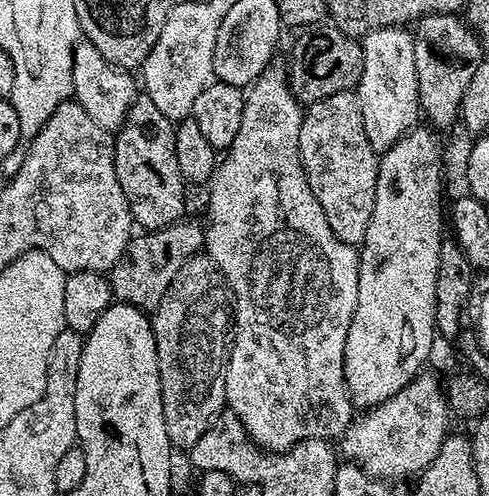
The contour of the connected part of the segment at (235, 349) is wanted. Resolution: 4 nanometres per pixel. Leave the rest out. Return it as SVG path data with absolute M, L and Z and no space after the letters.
M272 61L260 73L256 82L250 84L245 92L244 118L240 121L240 133L236 133L236 141L221 156L214 169L214 177L208 184L210 190L210 220L205 220L205 254L220 269L220 273L230 284L234 317L232 320L232 342L230 360L226 366L226 407L236 413L236 417L244 425L250 438L262 448L263 452L286 451L309 439L337 440L350 428L356 415L356 408L350 401L348 385L344 377L344 341L348 341L348 329L352 325L352 317L356 313L356 297L358 296L358 256L359 248L353 243L340 241L340 237L328 225L328 217L324 217L324 209L320 209L320 201L312 193L306 176L306 166L302 164L300 153L300 125L304 114L303 104L299 103L290 88L290 76L287 68Z

